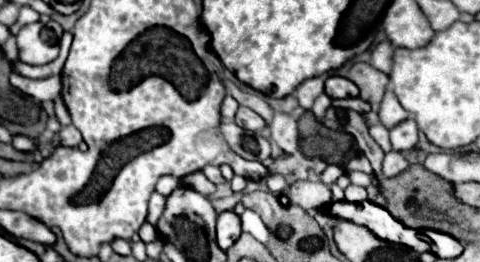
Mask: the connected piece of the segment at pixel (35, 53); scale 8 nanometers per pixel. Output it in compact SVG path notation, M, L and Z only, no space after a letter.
M34 22L20 28L20 32L16 34L22 62L32 66L42 66L58 58L58 50L60 50L58 44L46 44L42 40L42 28L44 28L42 22Z

